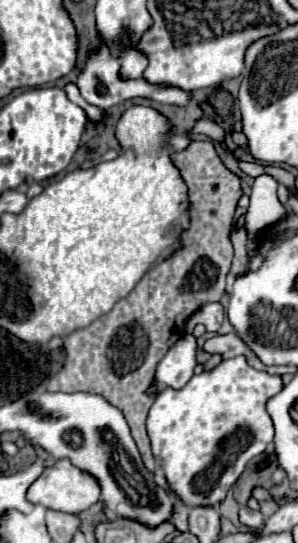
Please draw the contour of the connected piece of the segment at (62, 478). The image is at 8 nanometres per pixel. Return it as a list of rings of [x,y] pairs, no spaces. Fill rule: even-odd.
[[[60,459],[54,465],[46,467],[42,471],[42,475],[38,477],[38,481],[34,481],[34,485],[30,485],[30,489],[26,491],[26,499],[30,503],[40,503],[40,505],[44,505],[48,509],[56,509],[56,511],[82,513],[90,505],[100,501],[100,485],[96,483],[96,479],[92,475],[82,473],[76,465],[72,465],[72,461]]]

